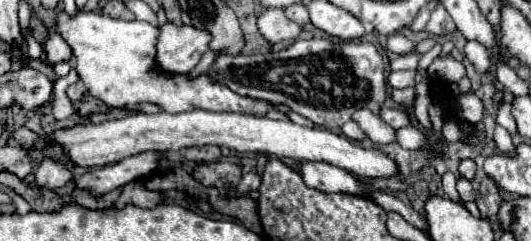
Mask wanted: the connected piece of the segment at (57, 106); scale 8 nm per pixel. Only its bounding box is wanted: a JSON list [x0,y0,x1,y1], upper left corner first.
[52,70,78,120]

